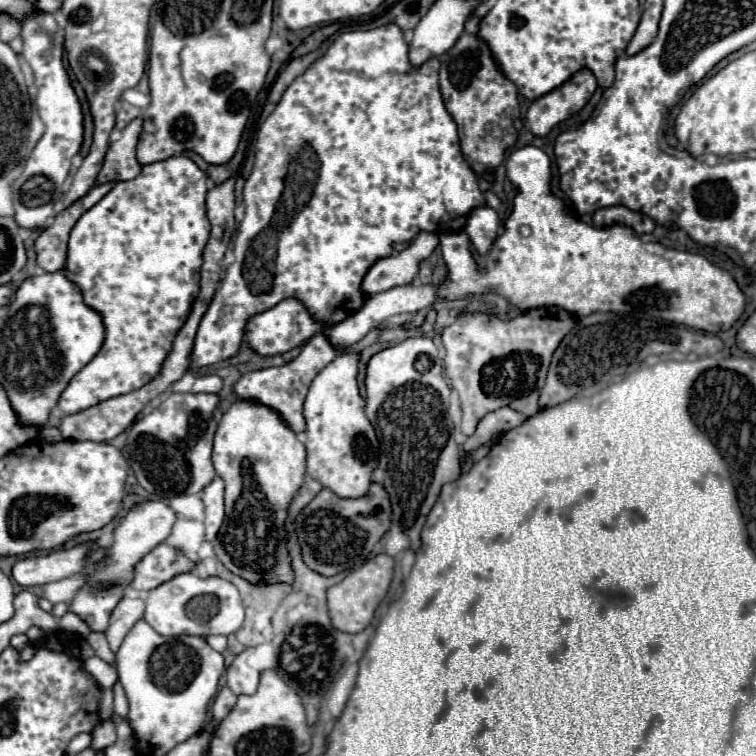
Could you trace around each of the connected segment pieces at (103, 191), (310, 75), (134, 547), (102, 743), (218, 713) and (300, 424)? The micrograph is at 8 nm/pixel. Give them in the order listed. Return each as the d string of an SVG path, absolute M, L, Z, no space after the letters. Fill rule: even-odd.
M109 181L89 189L87 195L83 195L71 207L55 215L53 223L45 227L35 239L35 255L37 255L39 267L43 267L45 271L59 271L65 265L65 245L73 225L87 209L91 209L97 201L101 201L101 197L105 197L113 185L115 181Z
M389 23L377 29L353 30L349 33L341 33L335 37L335 41L327 47L327 51L301 75L297 77L283 93L281 101L277 103L275 111L267 117L267 121L262 123L257 131L255 149L255 167L245 181L243 197L245 197L245 219L239 225L239 233L235 239L235 261L225 269L225 277L221 279L221 287L215 291L209 309L205 311L195 341L193 349L189 355L189 361L193 367L203 367L211 365L223 359L229 359L237 355L237 349L243 341L245 333L245 323L249 317L271 309L285 297L297 297L309 311L323 323L339 323L345 317L353 315L355 311L361 309L365 301L365 293L361 291L361 277L369 271L369 265L377 261L377 257L387 257L393 249L393 243L405 243L411 241L419 231L431 231L431 233L445 233L445 231L461 231L467 223L467 215L473 207L483 207L485 197L477 185L477 177L473 175L471 167L465 163L461 157L461 147L459 147L459 137L457 137L457 125L453 125L453 119L449 117L447 109L441 97L438 72L439 59L433 57L425 61L421 67L413 69L409 63L409 45L403 39L403 31L399 25Z
M161 501L137 503L121 519L121 523L115 527L115 543L109 547L109 555L107 555L107 559L111 559L113 565L105 565L105 563L99 565L97 571L91 573L87 583L77 591L75 599L71 601L71 611L75 615L79 615L89 625L91 631L105 631L107 629L111 611L115 609L117 601L129 589L129 583L133 579L133 565L137 565L137 561L141 561L141 557L145 553L149 553L151 549L155 549L159 543L163 543L169 537L175 521L177 521L175 511Z
M101 721L93 731L93 741L91 741L91 749L99 751L99 749L105 749L109 745L113 745L117 741L117 735L115 735L115 725L111 721Z
M221 687L213 701L213 719L223 721L229 715L229 711L233 709L235 701L237 701L237 695L229 687Z
M323 333L313 335L301 349L299 357L283 367L269 367L269 369L261 369L261 371L253 371L253 373L245 373L245 375L253 375L253 377L241 377L239 381L239 397L241 399L251 399L257 401L259 405L265 405L273 411L279 413L279 417L287 423L289 429L293 429L295 433L305 431L305 419L303 419L303 401L305 401L305 393L313 381L313 377L327 367L333 359L335 359L335 349L329 345L327 337Z

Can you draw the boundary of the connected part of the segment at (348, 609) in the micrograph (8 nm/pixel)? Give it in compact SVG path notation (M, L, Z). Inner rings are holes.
M383 553L383 555L377 555L377 557L369 559L361 569L349 573L341 583L333 585L327 591L329 615L331 615L331 621L333 621L333 627L341 629L343 633L363 631L371 623L377 605L385 597L385 593L391 585L391 579L393 579L393 557Z

